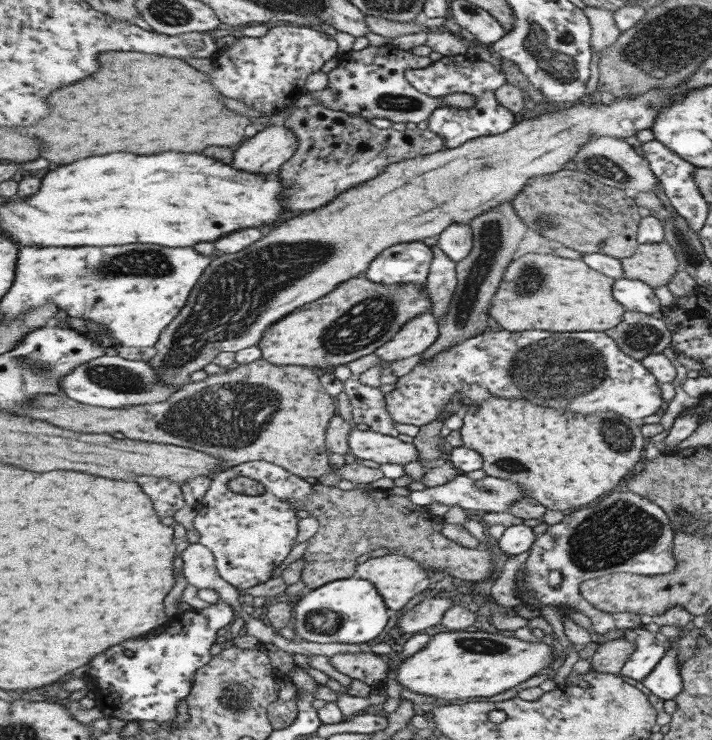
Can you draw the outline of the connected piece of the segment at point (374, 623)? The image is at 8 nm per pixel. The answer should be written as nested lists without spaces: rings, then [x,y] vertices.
[[[357,576],[330,582],[313,591],[306,590],[293,606],[294,630],[299,638],[323,644],[342,642],[360,645],[371,642],[385,630],[391,618],[390,607],[375,583]]]

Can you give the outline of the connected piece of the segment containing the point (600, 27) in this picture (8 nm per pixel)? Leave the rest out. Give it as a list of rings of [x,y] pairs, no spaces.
[[[585,6],[583,8],[590,18],[591,26],[591,48],[601,54],[609,44],[613,44],[615,39],[619,36],[618,26],[614,20],[614,12],[593,6]]]

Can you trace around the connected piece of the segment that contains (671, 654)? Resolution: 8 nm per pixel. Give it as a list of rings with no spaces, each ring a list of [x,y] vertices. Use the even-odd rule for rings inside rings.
[[[673,643],[666,644],[664,654],[655,668],[643,678],[641,685],[662,701],[672,700],[682,690],[682,681],[677,665],[679,648]]]

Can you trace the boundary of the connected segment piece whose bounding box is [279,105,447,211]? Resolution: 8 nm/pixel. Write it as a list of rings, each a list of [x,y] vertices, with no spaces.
[[[291,105],[284,124],[299,138],[295,156],[279,172],[283,186],[287,186],[287,190],[283,190],[283,198],[287,198],[287,210],[299,208],[301,211],[315,211],[333,202],[339,194],[345,194],[347,190],[378,177],[389,165],[447,148],[446,139],[430,128],[409,130],[397,125],[388,129],[376,128],[361,117],[331,110],[323,105]]]

